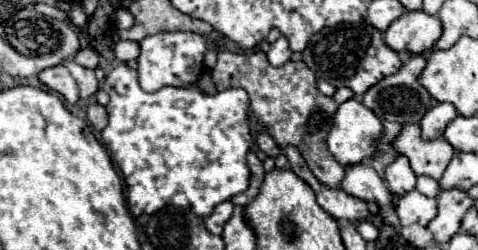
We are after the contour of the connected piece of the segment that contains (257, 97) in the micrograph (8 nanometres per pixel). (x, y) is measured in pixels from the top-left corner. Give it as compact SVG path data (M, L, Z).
M226 51L218 53L218 63L212 69L212 79L218 91L224 91L228 87L244 87L250 95L252 113L260 123L270 127L278 147L298 147L318 181L328 187L340 187L344 167L336 163L326 145L328 133L332 129L332 119L338 111L338 103L318 91L316 75L304 61L288 61L282 67L272 67L264 51L256 51L250 55Z

